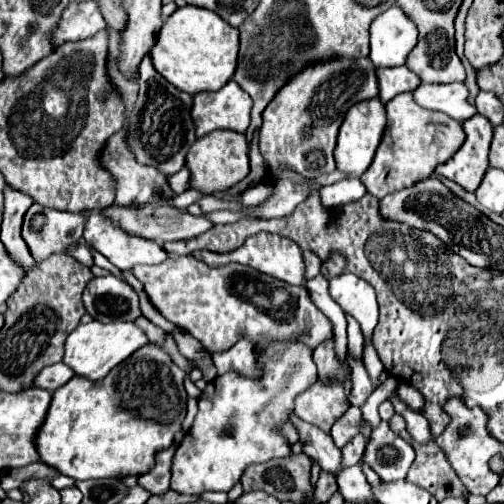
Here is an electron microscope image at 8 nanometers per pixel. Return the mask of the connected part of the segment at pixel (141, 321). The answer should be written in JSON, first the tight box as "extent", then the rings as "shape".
{"extent":[135,315,163,347],"shape":[[[143,315],[137,317],[135,323],[145,331],[145,335],[149,337],[149,343],[153,343],[153,345],[157,345],[157,347],[163,345],[163,329],[159,329],[159,327],[153,325],[151,321],[147,321]]]}

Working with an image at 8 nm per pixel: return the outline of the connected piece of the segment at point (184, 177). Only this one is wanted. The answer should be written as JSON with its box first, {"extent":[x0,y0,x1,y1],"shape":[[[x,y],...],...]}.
{"extent":[169,169,189,193],"shape":[[[181,169],[177,175],[171,175],[169,177],[169,185],[175,193],[183,193],[189,189],[189,171],[187,169]]]}

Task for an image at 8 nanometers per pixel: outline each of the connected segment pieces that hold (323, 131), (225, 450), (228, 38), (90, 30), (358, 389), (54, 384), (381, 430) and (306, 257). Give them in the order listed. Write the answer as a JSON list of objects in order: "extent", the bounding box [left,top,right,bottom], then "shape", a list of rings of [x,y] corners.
[{"extent":[259,59,377,179],"shape":[[[369,59],[365,61],[329,61],[319,63],[313,67],[307,67],[301,77],[293,77],[279,93],[273,97],[273,101],[265,107],[263,119],[265,123],[259,129],[259,151],[263,159],[269,165],[287,165],[293,171],[301,173],[307,179],[315,179],[327,173],[335,171],[333,161],[333,149],[337,143],[337,131],[341,127],[341,121],[345,113],[359,101],[377,97],[377,85],[375,85],[375,67]]]},{"extent":[173,339,317,495],"shape":[[[293,339],[273,341],[265,353],[257,353],[257,365],[263,369],[261,381],[227,373],[205,387],[199,397],[195,423],[173,457],[173,491],[189,495],[229,491],[239,481],[245,467],[291,455],[289,443],[277,433],[277,425],[287,421],[287,415],[293,411],[293,399],[317,379],[313,351]]]},{"extent":[151,7,239,95],"shape":[[[179,7],[169,15],[159,31],[157,43],[151,49],[151,63],[155,71],[177,89],[193,95],[199,91],[221,89],[235,71],[239,51],[239,31],[225,23],[219,15],[201,7]]]},{"extent":[49,1,107,49],"shape":[[[95,1],[85,3],[71,3],[65,7],[59,23],[49,33],[51,47],[57,49],[67,41],[81,41],[93,37],[97,31],[101,31],[107,23],[103,23],[103,17],[99,13],[99,7]]]},{"extent":[347,351,373,407],"shape":[[[347,351],[347,361],[353,371],[353,391],[351,391],[351,405],[355,407],[361,407],[365,403],[365,399],[373,393],[373,385],[369,381],[369,375],[365,371],[363,361],[357,361],[351,357],[351,354]]]},{"extent":[33,363,75,391],"shape":[[[55,363],[55,365],[47,365],[45,369],[41,369],[35,375],[33,385],[39,389],[47,389],[47,391],[55,391],[59,389],[63,383],[67,383],[75,373],[71,373],[71,369],[67,369],[67,365],[63,363]]]},{"extent":[365,423,415,481],"shape":[[[381,423],[375,429],[373,443],[367,445],[365,463],[383,479],[395,481],[403,479],[409,471],[415,453],[409,443],[405,443],[399,435],[395,435],[387,423]]]},{"extent":[303,251,322,279],"shape":[[[312,251],[303,252],[303,261],[305,261],[305,279],[313,279],[321,271],[322,261]]]}]

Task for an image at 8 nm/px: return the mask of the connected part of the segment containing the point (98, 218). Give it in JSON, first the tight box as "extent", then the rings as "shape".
{"extent":[83,211,169,271],"shape":[[[93,211],[89,215],[83,239],[87,241],[87,245],[103,253],[113,265],[117,265],[123,271],[131,271],[135,265],[141,263],[157,265],[169,259],[169,253],[163,249],[163,245],[149,239],[127,235],[99,211]]]}

